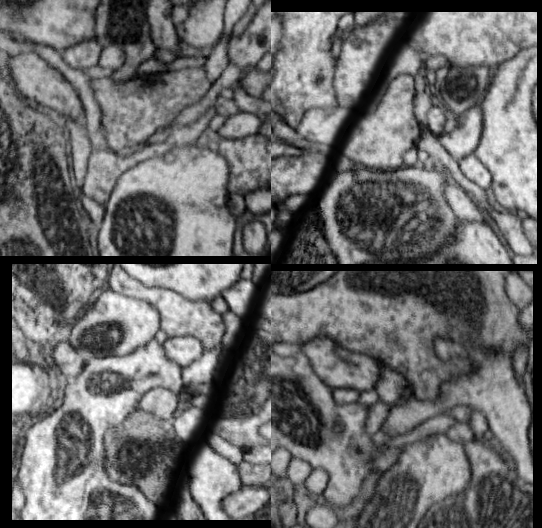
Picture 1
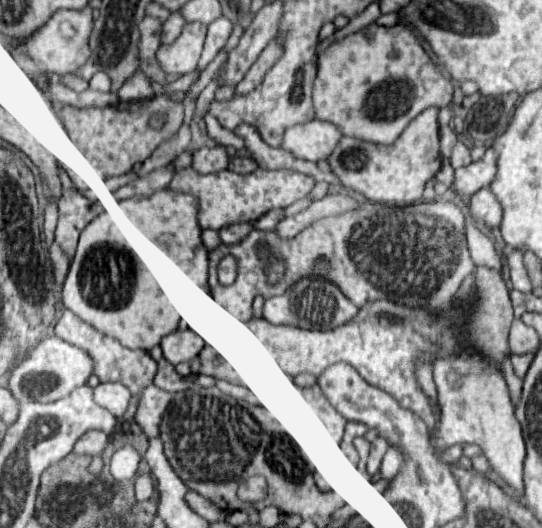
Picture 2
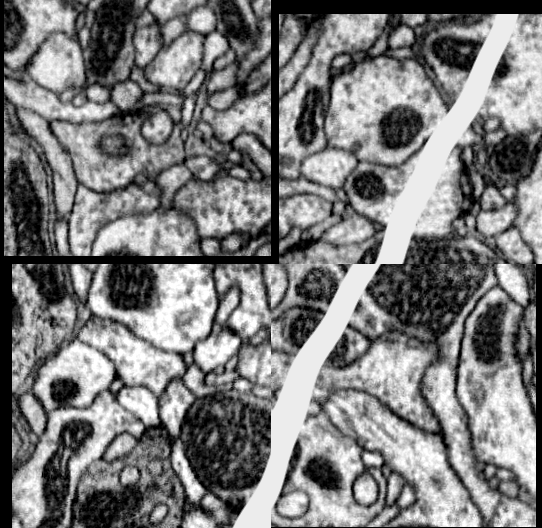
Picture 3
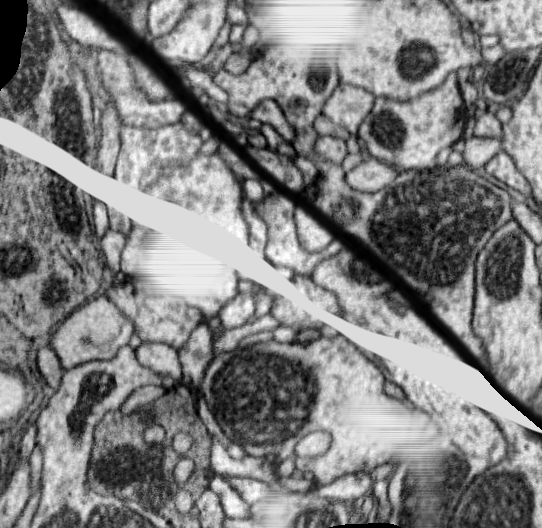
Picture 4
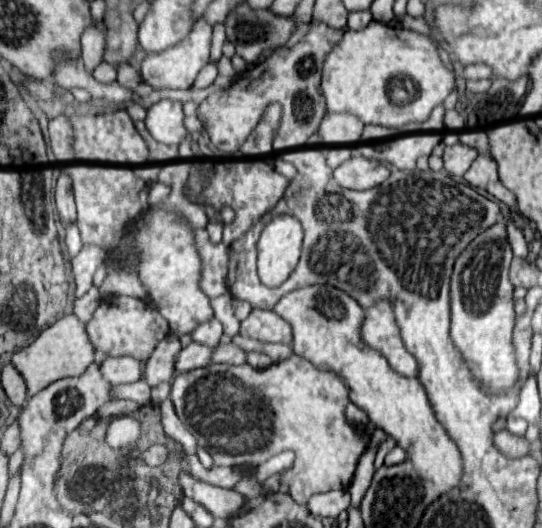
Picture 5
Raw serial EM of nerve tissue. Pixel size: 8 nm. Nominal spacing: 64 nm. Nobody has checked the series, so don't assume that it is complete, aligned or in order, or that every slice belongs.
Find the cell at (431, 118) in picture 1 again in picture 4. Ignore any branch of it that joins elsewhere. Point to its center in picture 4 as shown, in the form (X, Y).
(488, 126)

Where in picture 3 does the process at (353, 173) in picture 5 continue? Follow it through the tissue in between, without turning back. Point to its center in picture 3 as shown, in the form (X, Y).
(349, 232)

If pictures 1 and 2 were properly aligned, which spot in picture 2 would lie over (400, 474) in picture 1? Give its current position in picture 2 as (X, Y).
(404, 506)

